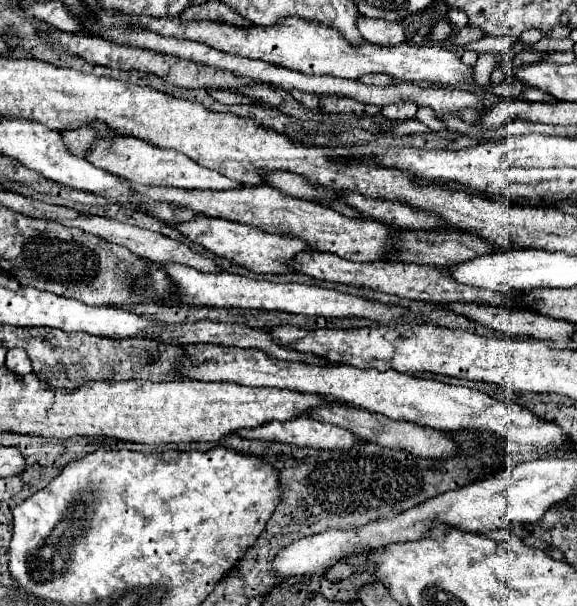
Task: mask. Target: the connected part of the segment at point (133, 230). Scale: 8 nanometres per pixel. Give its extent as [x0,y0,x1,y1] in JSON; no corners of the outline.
[63,217,221,271]

